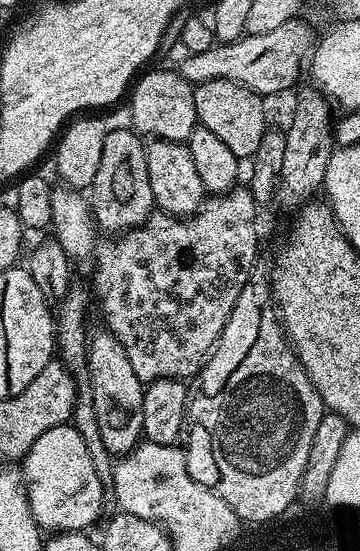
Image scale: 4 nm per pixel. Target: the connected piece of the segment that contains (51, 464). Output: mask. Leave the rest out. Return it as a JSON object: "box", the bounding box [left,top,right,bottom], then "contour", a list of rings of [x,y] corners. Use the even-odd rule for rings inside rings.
{"box":[24,423,104,532],"contour":[[[69,423],[56,426],[31,446],[24,457],[26,492],[39,528],[60,532],[81,532],[98,520],[102,512],[104,481],[88,454],[84,438]]]}

